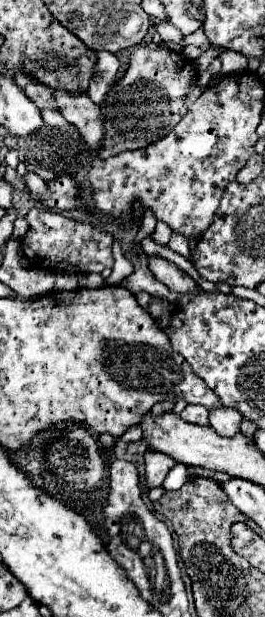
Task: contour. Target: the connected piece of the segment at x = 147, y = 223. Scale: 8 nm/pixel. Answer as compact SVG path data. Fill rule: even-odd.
M146 210L142 219L142 224L137 232L133 245L137 246L141 241L154 232L157 220L151 210Z

